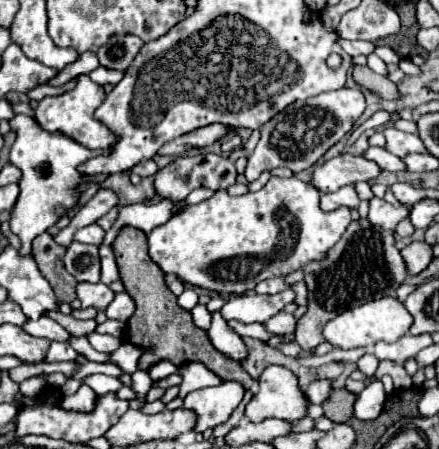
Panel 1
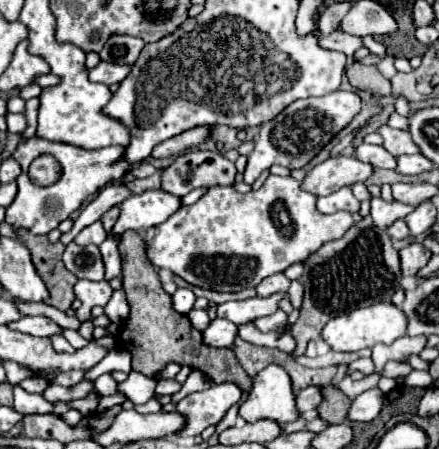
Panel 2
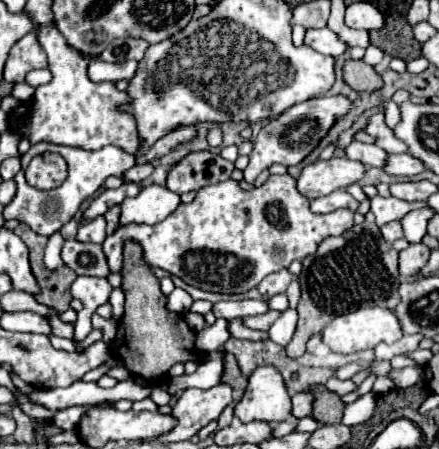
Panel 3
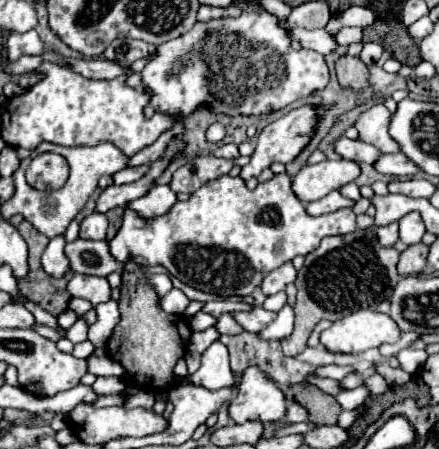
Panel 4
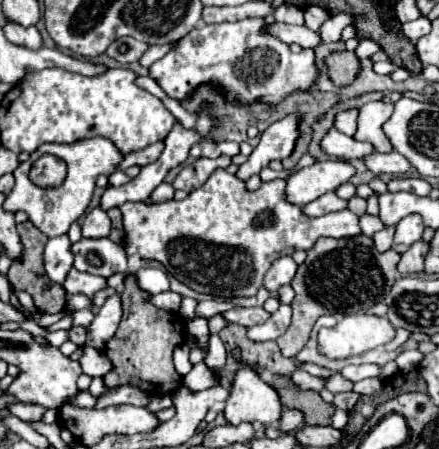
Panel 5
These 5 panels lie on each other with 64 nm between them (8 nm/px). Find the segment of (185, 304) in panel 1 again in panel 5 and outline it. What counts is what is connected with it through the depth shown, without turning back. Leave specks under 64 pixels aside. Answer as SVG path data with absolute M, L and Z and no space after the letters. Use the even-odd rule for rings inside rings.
M162 292L162 294L156 294L150 298L154 306L166 310L166 312L178 312L180 310L180 304L182 304L182 296L178 292Z

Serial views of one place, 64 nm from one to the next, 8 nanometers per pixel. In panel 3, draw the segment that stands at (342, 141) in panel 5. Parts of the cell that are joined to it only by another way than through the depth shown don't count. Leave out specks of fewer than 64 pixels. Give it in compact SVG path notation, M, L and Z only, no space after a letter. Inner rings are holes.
M352 142L346 148L346 154L352 160L358 160L358 162L362 162L366 166L378 166L378 168L384 168L384 160L388 160L388 154L382 148L378 148L376 144Z

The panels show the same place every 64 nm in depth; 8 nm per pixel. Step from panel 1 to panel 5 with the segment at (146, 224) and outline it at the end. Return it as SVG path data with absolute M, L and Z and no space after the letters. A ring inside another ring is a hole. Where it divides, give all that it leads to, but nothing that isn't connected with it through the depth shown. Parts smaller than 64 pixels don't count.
M162 182L162 184L150 194L150 198L144 200L144 202L146 202L146 204L164 204L164 202L168 202L168 200L172 200L172 198L174 198L174 188L172 188L172 184Z

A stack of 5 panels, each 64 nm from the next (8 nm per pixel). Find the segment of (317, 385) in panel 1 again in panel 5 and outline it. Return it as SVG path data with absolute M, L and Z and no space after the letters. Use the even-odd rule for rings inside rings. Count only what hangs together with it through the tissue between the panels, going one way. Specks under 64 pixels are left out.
M284 408L282 418L280 418L280 430L282 432L292 432L304 424L304 414L296 412L292 408Z

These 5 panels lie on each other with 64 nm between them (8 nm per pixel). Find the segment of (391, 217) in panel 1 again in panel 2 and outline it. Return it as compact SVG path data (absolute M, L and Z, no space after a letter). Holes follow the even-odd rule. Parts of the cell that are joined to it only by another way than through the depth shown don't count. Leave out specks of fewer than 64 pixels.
M372 198L372 210L370 216L378 228L388 228L396 220L406 218L412 212L412 206L402 202L384 202L382 198Z

